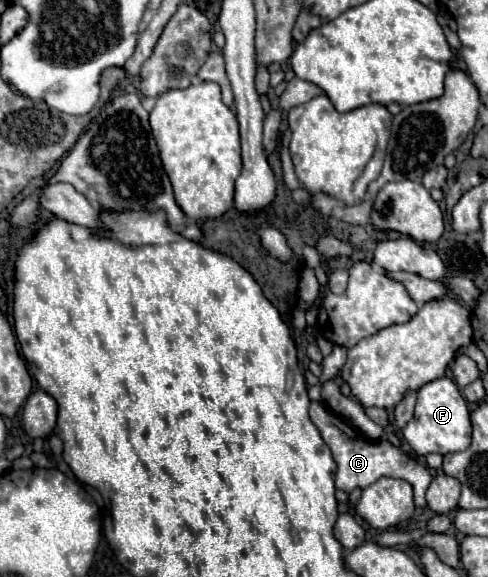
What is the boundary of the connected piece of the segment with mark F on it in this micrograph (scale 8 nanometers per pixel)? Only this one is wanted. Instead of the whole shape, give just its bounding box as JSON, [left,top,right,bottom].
[402,378,472,456]

